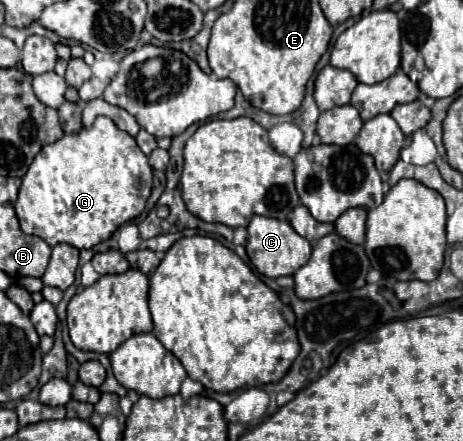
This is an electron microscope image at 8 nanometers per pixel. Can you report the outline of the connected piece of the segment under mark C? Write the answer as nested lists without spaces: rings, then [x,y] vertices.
[[[255,215],[251,219],[251,223],[247,225],[247,233],[249,233],[247,245],[245,245],[247,255],[253,263],[253,267],[269,279],[277,279],[277,277],[283,277],[283,275],[293,275],[311,257],[309,241],[303,239],[301,235],[297,235],[287,221]]]

